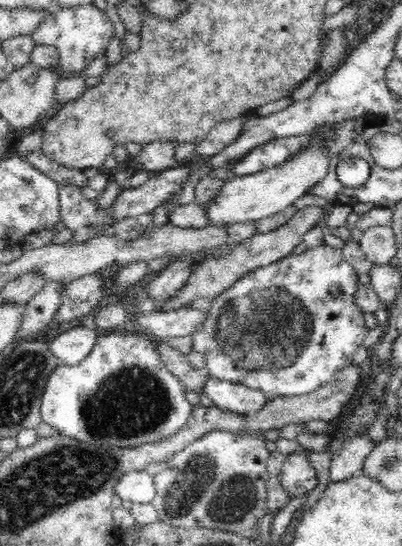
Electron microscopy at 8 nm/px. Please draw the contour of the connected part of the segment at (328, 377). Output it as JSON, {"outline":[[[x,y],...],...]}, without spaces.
{"outline":[[[324,243],[315,247],[308,248],[299,255],[289,255],[285,259],[279,259],[275,263],[267,264],[263,267],[255,268],[253,271],[242,275],[235,283],[231,284],[225,291],[215,296],[208,309],[209,317],[195,330],[190,336],[192,339],[192,349],[197,353],[203,353],[205,357],[205,369],[208,375],[227,382],[237,382],[247,385],[251,389],[262,391],[269,398],[291,397],[295,395],[307,395],[307,392],[315,391],[324,383],[331,381],[334,375],[344,367],[352,365],[352,356],[357,353],[359,345],[363,345],[369,328],[365,325],[364,312],[355,304],[355,293],[357,293],[359,275],[354,267],[345,259],[342,249],[329,246]]]}

